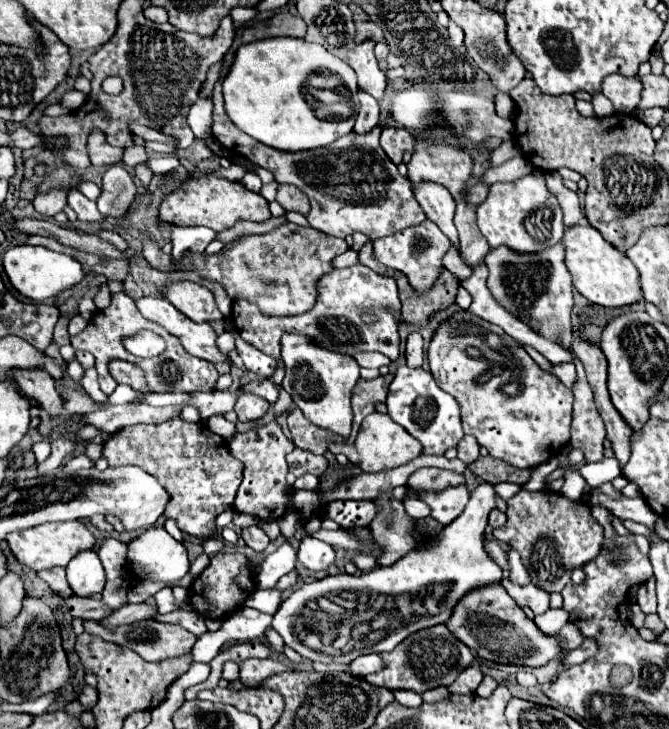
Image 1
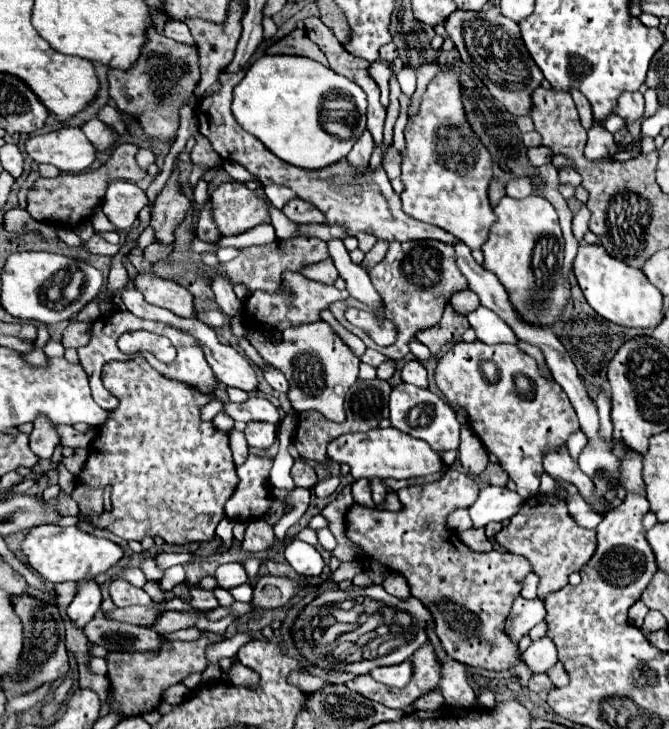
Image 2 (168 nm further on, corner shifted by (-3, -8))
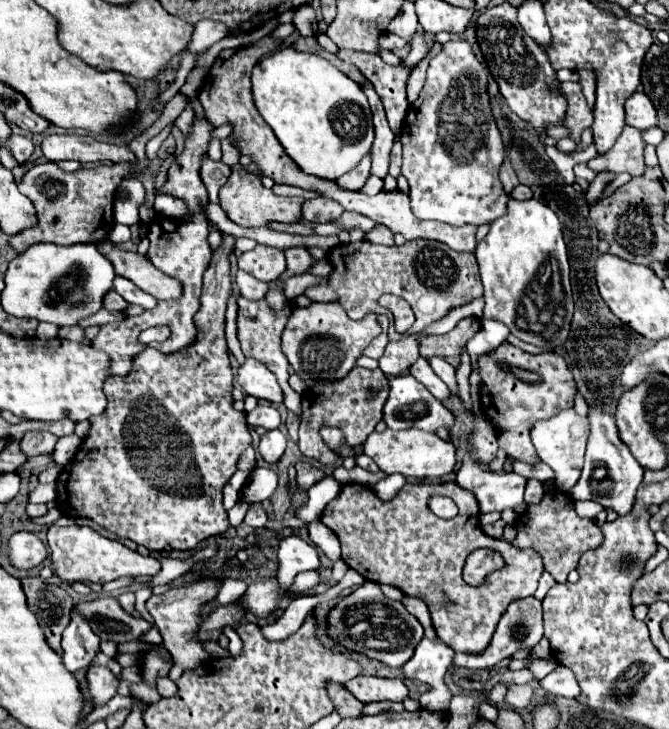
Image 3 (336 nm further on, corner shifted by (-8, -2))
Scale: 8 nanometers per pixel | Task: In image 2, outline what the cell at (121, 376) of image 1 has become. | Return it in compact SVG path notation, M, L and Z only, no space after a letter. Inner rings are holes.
M141 356L127 362L105 364L101 378L103 386L119 398L119 406L109 414L109 420L99 426L99 438L91 444L89 460L81 472L83 482L89 486L113 486L111 512L93 518L93 524L111 530L123 540L141 540L143 536L155 534L177 546L213 540L217 524L225 518L225 502L233 496L239 476L235 472L227 434L215 430L211 422L199 420L199 412L211 400L211 394L201 394L187 388L187 384L163 378Z

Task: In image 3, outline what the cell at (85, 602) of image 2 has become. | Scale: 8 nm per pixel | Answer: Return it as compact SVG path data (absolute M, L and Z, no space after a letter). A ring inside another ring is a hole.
M74 614L62 634L62 660L70 672L90 668L94 656L100 652L100 638L90 630L88 622Z

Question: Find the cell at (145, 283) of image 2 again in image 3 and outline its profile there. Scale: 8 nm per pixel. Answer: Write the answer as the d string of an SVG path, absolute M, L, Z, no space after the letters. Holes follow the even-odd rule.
M104 240L98 246L98 250L112 262L114 272L118 276L132 280L140 290L154 296L156 300L180 298L180 294L182 294L180 282L176 282L174 278L170 278L166 274L160 274L160 270L156 270L152 266L152 262L148 262L146 256L140 256L138 252L128 252L128 250L116 248L110 240Z

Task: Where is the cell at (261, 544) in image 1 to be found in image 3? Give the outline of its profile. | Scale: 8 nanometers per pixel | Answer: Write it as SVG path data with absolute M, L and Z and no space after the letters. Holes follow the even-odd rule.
M260 502L250 504L250 508L248 508L248 512L246 512L246 518L244 518L244 524L252 526L252 528L264 528L266 520L268 520L268 516L266 516L264 506L262 506Z

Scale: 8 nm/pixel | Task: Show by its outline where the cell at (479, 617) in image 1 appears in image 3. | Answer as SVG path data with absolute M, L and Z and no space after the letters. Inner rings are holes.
M456 482L406 484L388 502L380 500L370 486L344 484L340 488L338 496L326 504L326 508L320 516L320 522L324 526L328 526L338 536L338 540L342 544L342 560L352 570L356 570L360 576L364 576L370 582L390 584L390 586L402 590L406 596L416 596L416 598L424 600L428 610L430 610L436 636L444 644L448 644L456 652L482 652L484 646L488 646L488 642L492 640L492 634L496 630L496 622L500 620L500 616L508 608L508 604L518 600L518 598L532 596L536 592L538 580L544 572L544 564L542 564L540 554L536 554L536 550L520 550L502 538L494 540L494 538L486 536L478 524L478 516L480 516L480 510L478 510L476 498L470 494L470 490L460 488ZM434 494L452 498L458 506L458 516L454 516L450 520L442 520L442 518L434 516L428 510L428 498ZM478 548L498 550L504 556L506 566L498 572L492 572L482 586L474 588L462 580L462 566L464 566L466 556Z

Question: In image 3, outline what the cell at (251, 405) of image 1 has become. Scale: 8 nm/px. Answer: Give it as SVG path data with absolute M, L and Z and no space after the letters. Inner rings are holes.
M268 430L258 446L260 456L268 462L268 464L276 464L286 448L286 436L280 430Z

